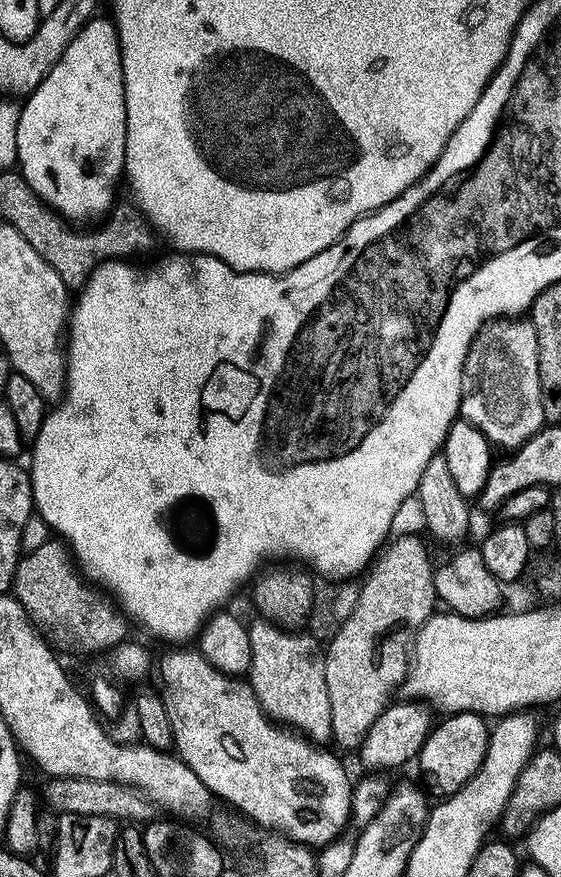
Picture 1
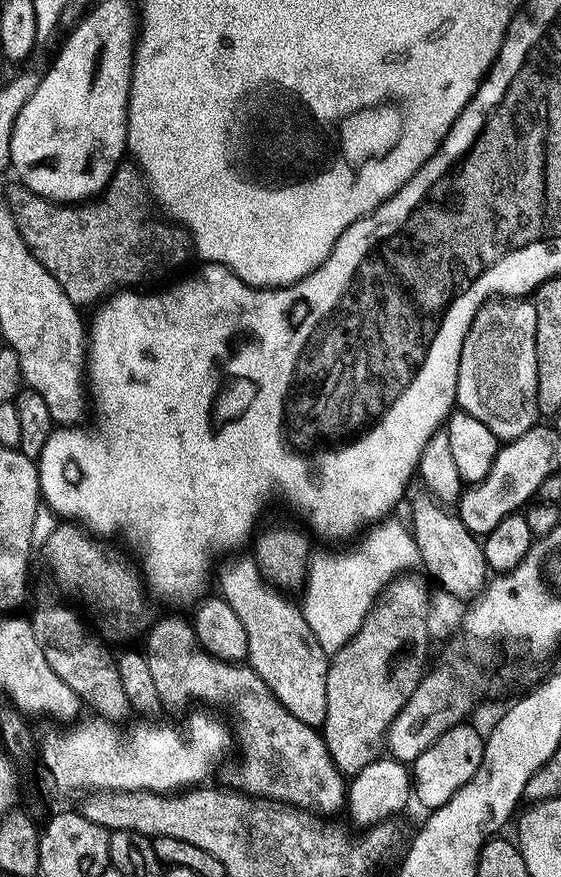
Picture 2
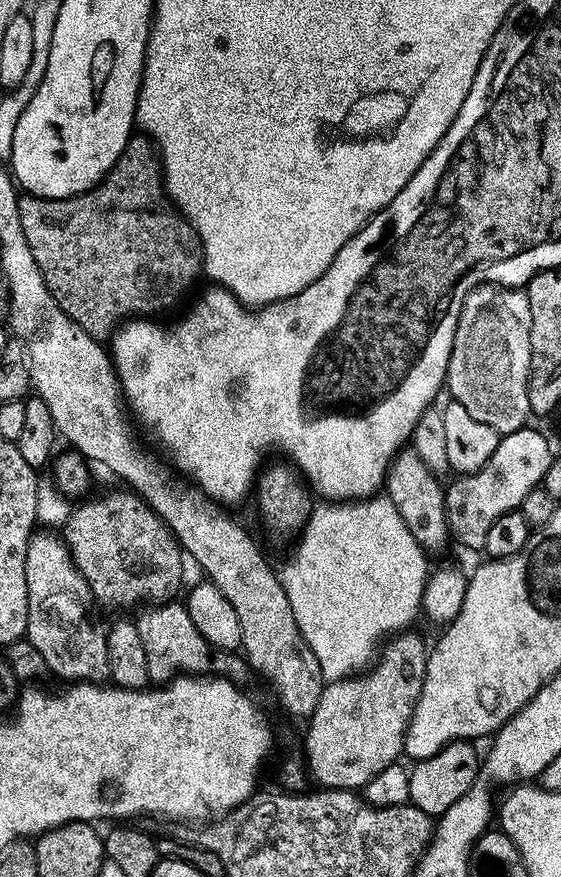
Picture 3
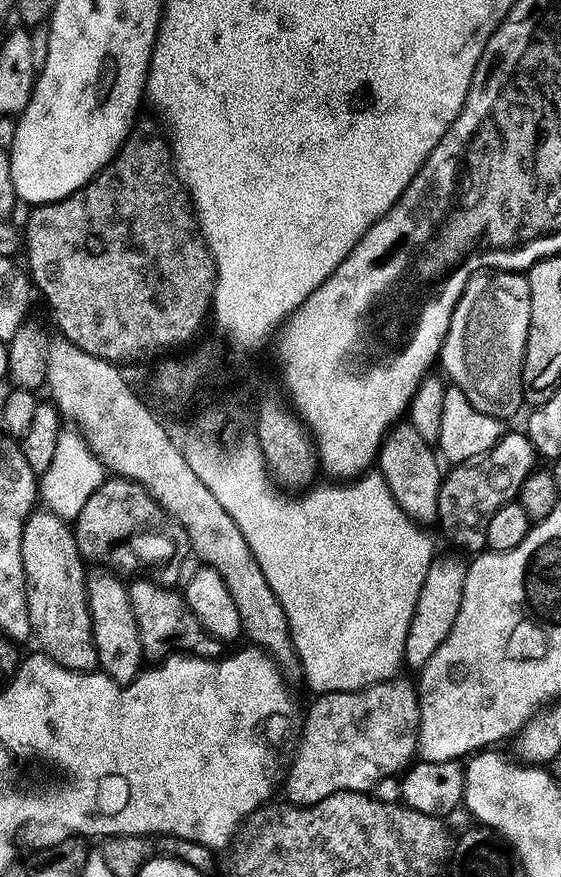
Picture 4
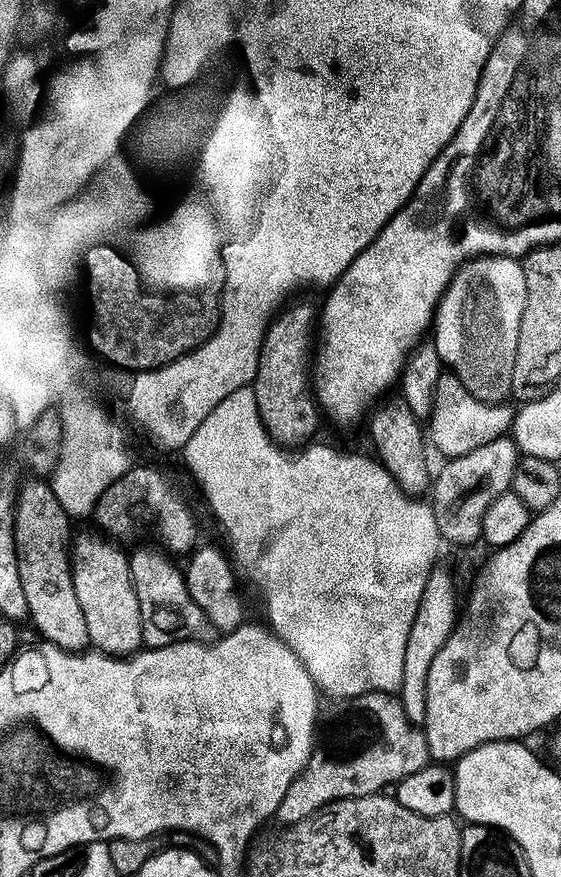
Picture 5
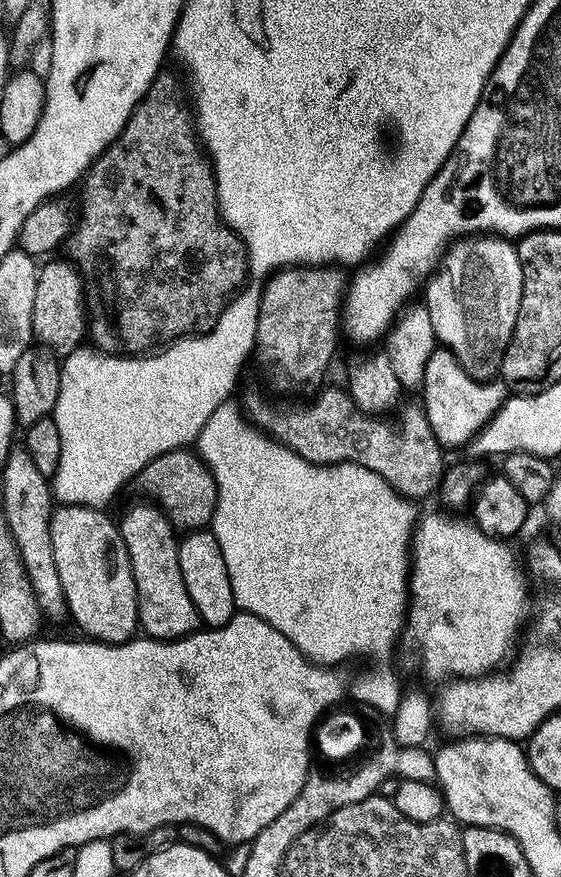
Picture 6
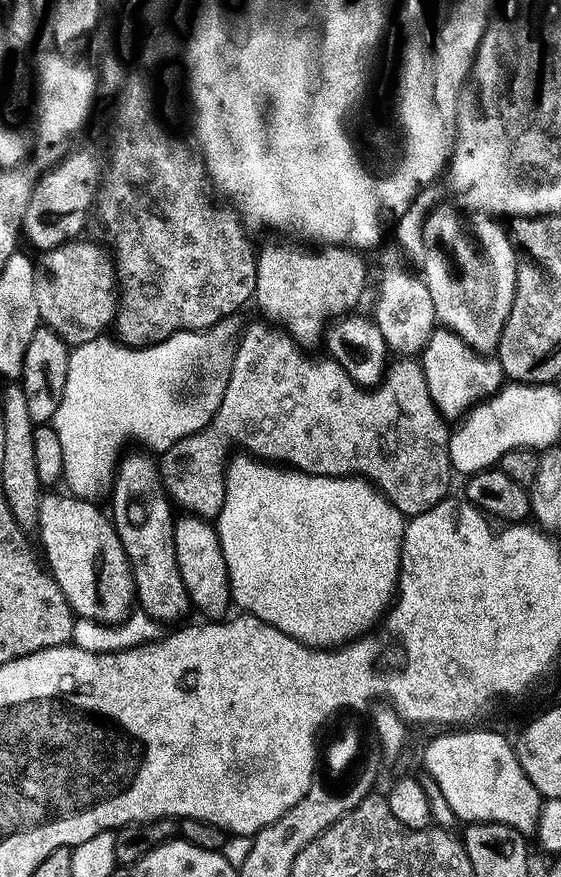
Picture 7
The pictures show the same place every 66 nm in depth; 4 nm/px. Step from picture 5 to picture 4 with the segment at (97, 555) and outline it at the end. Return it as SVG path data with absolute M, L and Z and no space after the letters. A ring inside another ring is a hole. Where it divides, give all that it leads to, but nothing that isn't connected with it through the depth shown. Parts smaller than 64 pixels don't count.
M92 572L87 577L88 608L92 616L94 646L97 648L99 671L119 684L130 684L146 664L138 622L128 597L128 584L112 572Z

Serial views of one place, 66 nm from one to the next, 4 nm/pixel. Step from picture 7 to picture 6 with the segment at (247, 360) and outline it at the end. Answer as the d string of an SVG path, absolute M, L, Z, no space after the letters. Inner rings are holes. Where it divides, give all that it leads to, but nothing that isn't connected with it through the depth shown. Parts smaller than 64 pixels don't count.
M343 387L328 388L325 392L317 391L316 400L308 404L308 408L278 408L268 400L263 400L258 393L252 392L242 401L243 411L247 419L256 428L263 430L269 437L279 444L284 444L290 451L296 452L304 459L308 459L314 464L338 464L338 463L358 463L374 474L381 475L400 496L407 497L413 502L420 502L423 496L428 496L437 491L440 482L444 478L446 463L444 464L445 449L434 438L434 430L430 430L430 422L426 418L423 407L419 403L405 403L399 409L400 412L400 432L396 428L391 428L387 424L387 419L377 418L361 412L351 396ZM175 448L158 458L151 460L134 478L140 483L145 497L151 498L158 505L161 512L168 517L173 528L177 530L204 530L212 523L212 515L216 508L216 484L212 471L203 463L195 451L188 448Z

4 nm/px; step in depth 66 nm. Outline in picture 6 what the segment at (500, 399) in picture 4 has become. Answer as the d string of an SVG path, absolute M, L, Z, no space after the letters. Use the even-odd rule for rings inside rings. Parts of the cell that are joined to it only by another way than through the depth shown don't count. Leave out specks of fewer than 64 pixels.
M472 234L460 238L445 251L435 272L427 277L428 289L422 297L430 314L437 341L454 353L458 362L476 380L499 377L506 350L512 347L512 335L522 302L522 266L511 239L495 234Z

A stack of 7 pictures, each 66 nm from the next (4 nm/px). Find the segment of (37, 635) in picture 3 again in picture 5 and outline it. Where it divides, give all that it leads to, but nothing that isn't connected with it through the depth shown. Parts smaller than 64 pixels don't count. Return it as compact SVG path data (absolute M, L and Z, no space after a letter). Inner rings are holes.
M40 478L31 479L19 487L15 510L18 576L26 594L29 619L47 643L58 646L64 652L80 653L89 647L89 634L72 578L68 551L72 520L58 502L50 484Z

